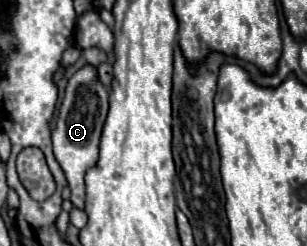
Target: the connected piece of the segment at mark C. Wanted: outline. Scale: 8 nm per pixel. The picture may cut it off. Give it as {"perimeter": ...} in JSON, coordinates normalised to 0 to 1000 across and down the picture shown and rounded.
{"perimeter":[[[274,264],[254,280],[215,337],[208,402],[189,443],[182,516],[169,524],[169,581],[176,581],[176,638],[195,663],[221,760],[228,760],[228,817],[241,841],[274,841],[274,703],[319,654],[319,581],[326,541],[352,467],[352,370],[326,337],[313,272]]]}

